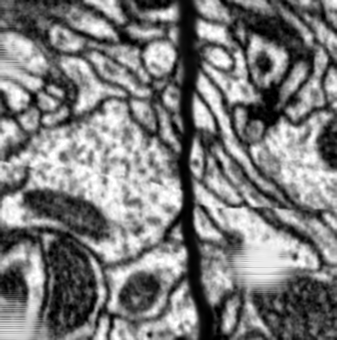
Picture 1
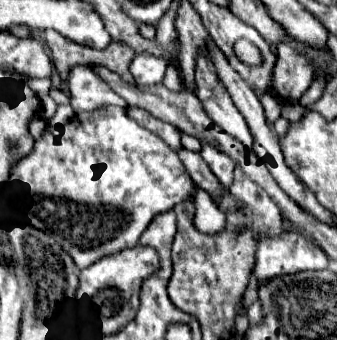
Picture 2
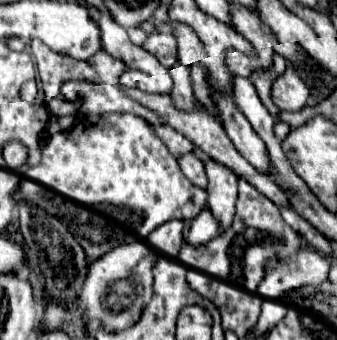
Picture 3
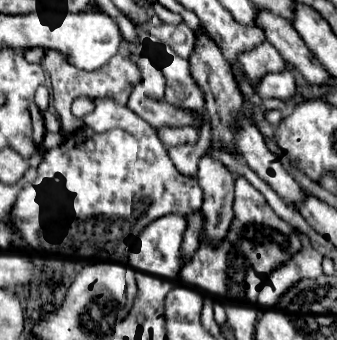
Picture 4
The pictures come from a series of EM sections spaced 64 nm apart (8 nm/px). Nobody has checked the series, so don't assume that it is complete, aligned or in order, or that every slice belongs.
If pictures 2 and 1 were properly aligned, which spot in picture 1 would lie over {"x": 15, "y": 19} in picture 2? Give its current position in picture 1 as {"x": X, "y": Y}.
{"x": 10, "y": 17}

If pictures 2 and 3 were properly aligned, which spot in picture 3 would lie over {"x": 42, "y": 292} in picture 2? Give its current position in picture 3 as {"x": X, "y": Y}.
{"x": 55, "y": 284}

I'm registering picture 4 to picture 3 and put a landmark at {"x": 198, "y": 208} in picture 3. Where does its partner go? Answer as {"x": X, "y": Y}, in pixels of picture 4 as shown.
{"x": 194, "y": 201}

